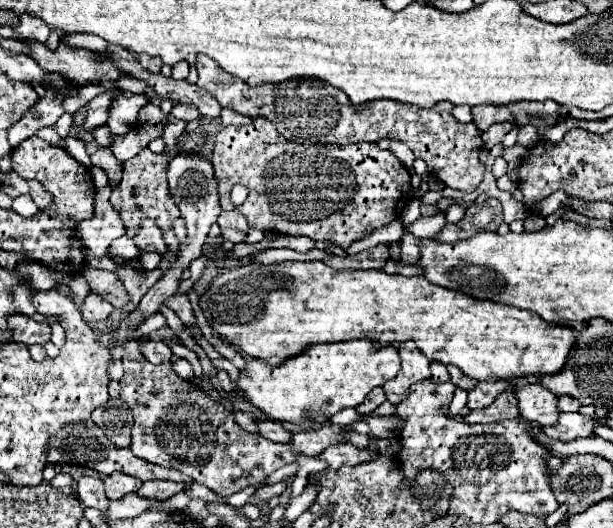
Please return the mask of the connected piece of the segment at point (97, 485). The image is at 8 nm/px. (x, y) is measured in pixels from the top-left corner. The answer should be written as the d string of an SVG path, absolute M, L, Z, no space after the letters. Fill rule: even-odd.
M81 477L77 481L77 497L85 507L95 507L99 511L107 509L107 495L103 491L103 481L97 477Z

